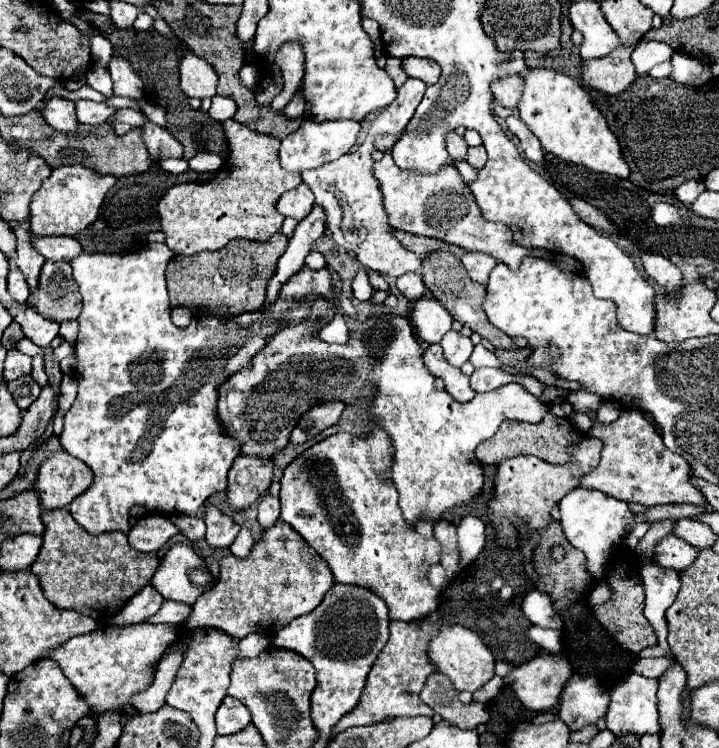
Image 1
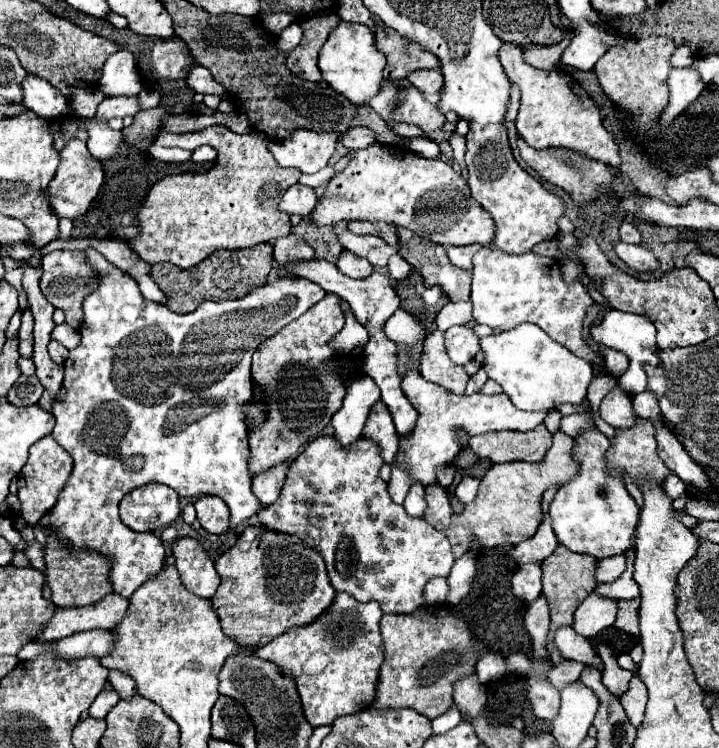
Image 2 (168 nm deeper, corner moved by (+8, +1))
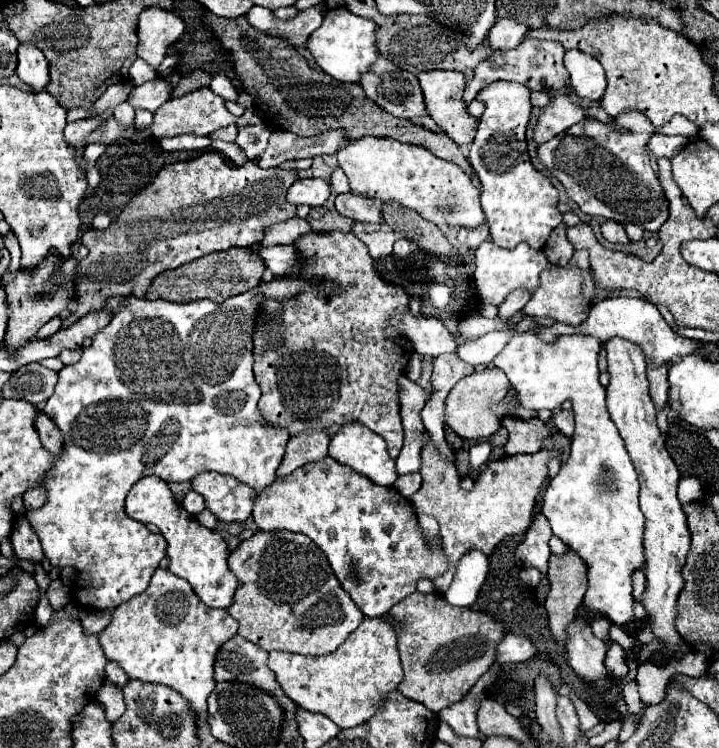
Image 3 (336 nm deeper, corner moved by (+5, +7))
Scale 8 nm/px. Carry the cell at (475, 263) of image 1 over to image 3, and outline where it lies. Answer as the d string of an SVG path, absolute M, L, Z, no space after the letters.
M481 224L479 228L459 228L459 240L465 248L475 250L483 240L489 240L489 228L487 224Z

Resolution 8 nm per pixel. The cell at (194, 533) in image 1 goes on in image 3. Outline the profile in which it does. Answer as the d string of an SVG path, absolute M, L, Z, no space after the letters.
M189 490L185 494L185 500L183 500L183 508L191 514L199 514L203 508L205 508L205 500L201 494L197 494L195 490Z

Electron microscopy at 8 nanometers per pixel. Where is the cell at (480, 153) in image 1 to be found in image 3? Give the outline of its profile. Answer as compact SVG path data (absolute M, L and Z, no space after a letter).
M433 70L433 72L423 72L419 74L419 84L423 90L425 98L425 108L427 114L439 124L439 128L455 140L459 146L471 144L475 140L477 124L479 120L473 118L467 112L467 104L463 102L463 90L465 90L465 76L461 72L451 72L451 70Z

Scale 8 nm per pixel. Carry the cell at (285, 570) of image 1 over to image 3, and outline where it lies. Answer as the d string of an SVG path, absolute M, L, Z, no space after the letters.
M259 530L231 552L229 568L239 578L239 588L227 612L239 622L239 636L267 652L329 654L337 650L365 618L341 588L325 554L303 534Z

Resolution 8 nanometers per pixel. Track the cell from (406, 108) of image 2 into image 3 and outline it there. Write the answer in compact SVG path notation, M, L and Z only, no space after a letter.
M381 54L377 56L375 64L361 74L359 84L373 102L393 116L411 120L425 114L417 76L397 68Z

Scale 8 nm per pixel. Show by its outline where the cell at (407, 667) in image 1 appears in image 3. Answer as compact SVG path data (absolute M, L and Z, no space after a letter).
M413 592L395 604L391 614L405 622L403 628L397 628L397 648L405 672L399 692L433 712L441 712L469 692L497 660L497 646L505 636L503 626L489 614L451 606L443 594Z

